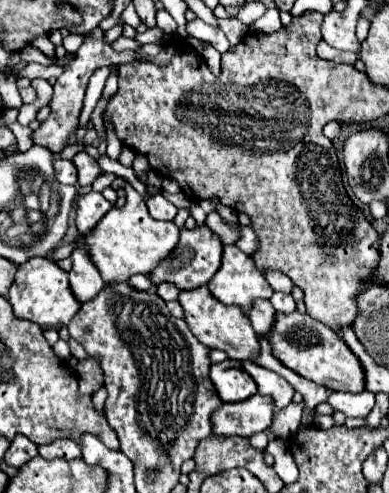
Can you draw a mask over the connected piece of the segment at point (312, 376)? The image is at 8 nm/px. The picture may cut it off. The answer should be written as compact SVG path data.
M298 311L290 315L276 315L276 319L278 321L274 323L270 343L274 355L286 367L322 387L330 387L332 391L350 391L350 393L364 391L366 373L360 359L350 351L350 347L346 347L346 343L330 327L310 319L308 315L300 315Z

